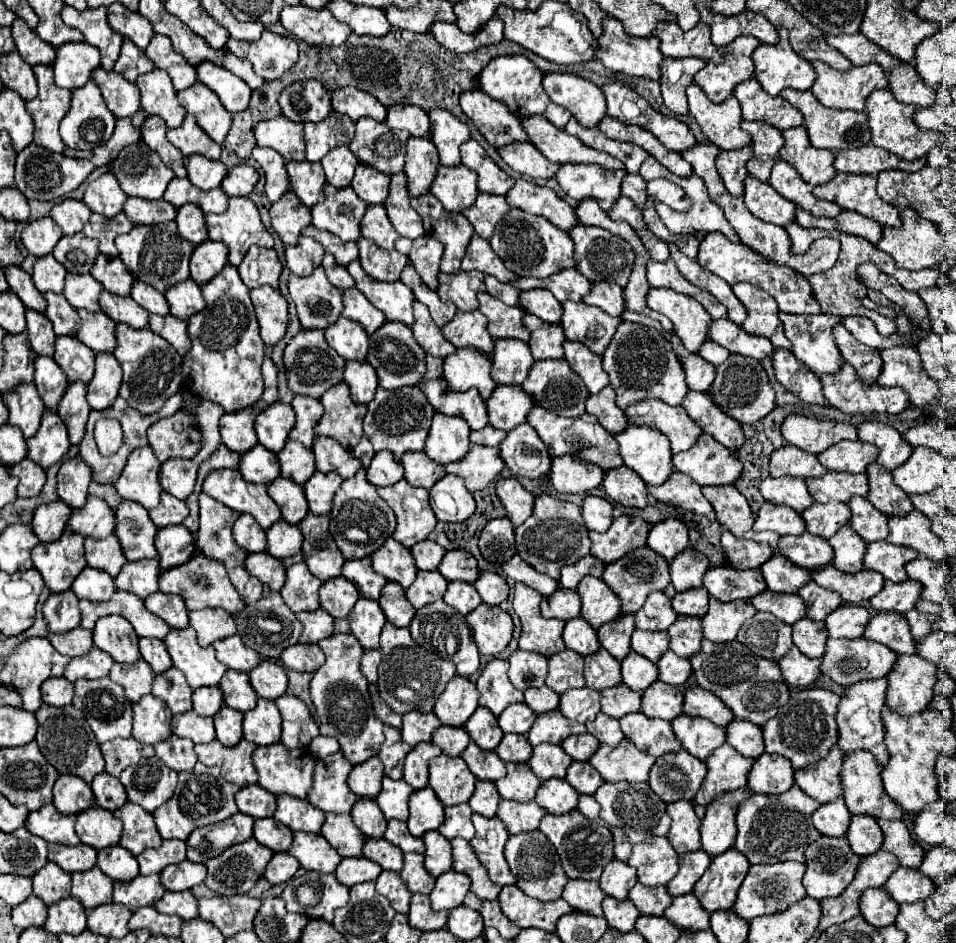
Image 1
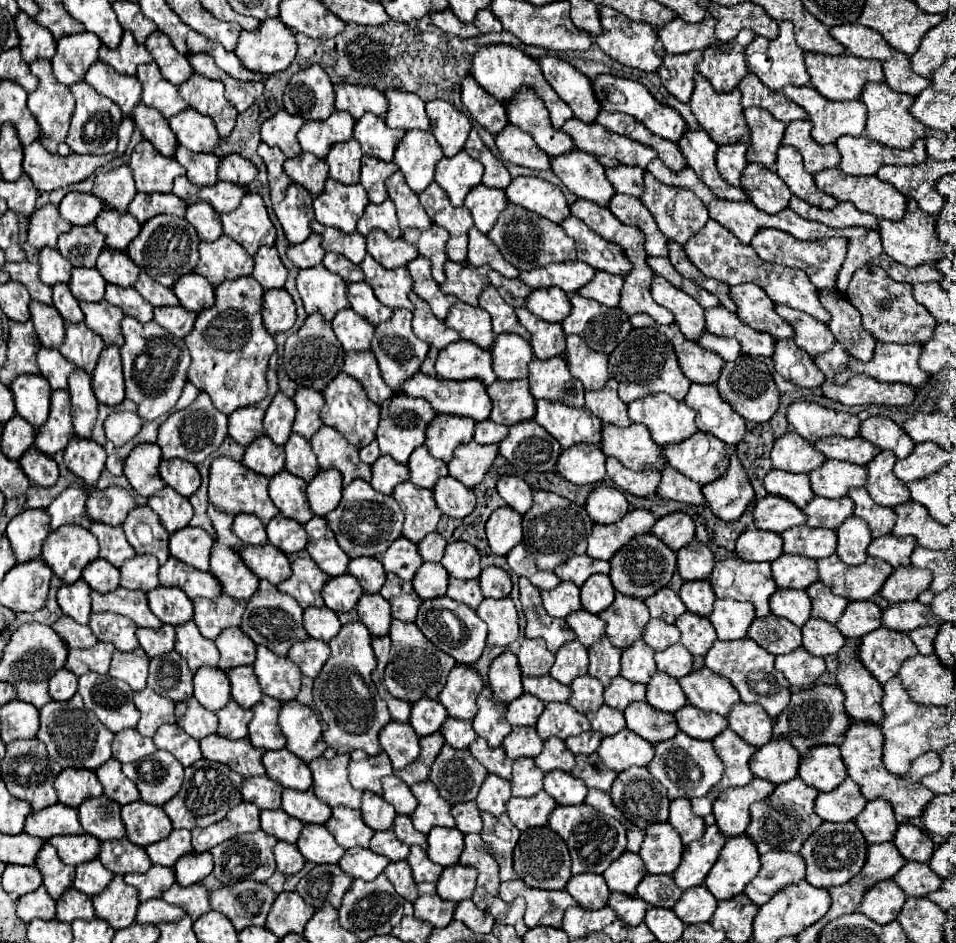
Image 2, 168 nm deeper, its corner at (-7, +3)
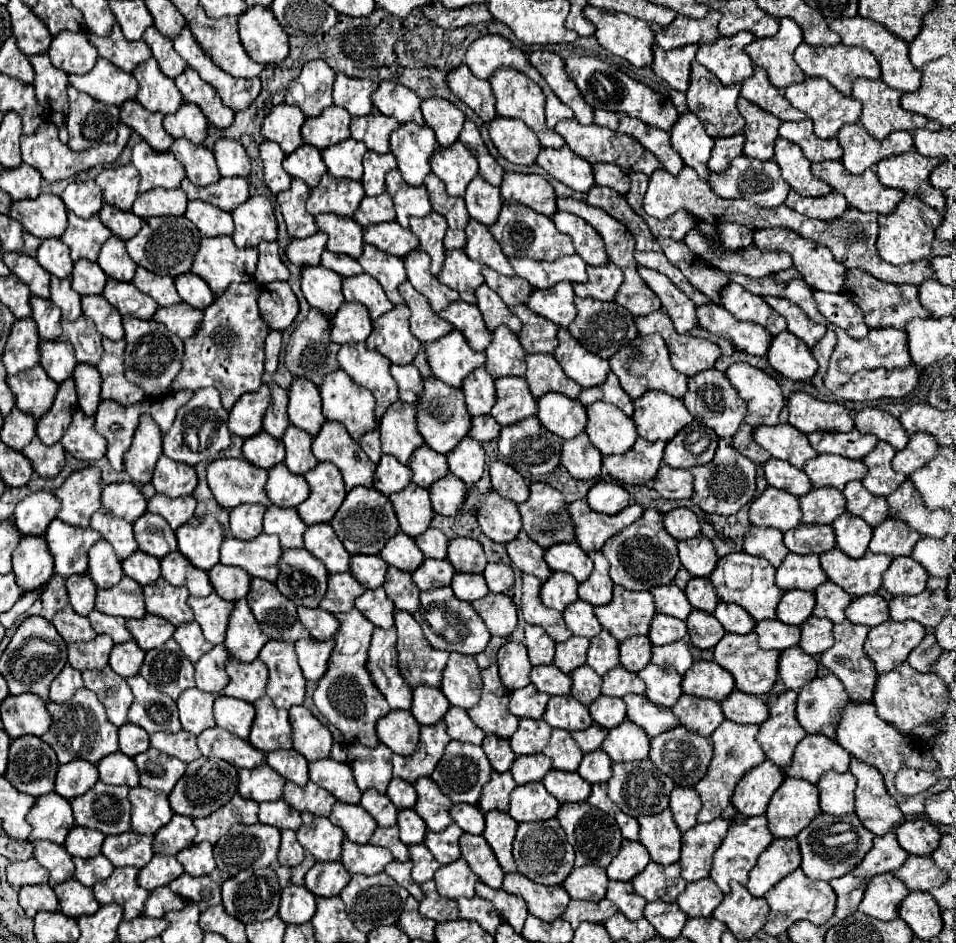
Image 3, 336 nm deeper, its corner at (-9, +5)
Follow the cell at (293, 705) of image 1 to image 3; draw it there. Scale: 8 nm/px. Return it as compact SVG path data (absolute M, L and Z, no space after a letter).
M293 706L289 710L293 726L293 748L299 750L309 762L327 758L333 738L327 726L323 726L305 706Z

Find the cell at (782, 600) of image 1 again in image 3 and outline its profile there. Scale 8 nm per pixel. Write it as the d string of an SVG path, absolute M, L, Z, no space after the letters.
M787 590L777 606L777 620L801 626L815 608L815 596L807 590Z

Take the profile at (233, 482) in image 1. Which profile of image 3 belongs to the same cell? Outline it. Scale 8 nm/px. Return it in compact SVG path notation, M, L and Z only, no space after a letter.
M219 458L207 466L207 484L223 508L239 504L271 506L265 494L267 472L251 466L245 458Z

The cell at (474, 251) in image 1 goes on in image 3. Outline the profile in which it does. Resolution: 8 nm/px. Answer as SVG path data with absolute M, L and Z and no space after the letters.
M473 220L465 226L465 234L467 234L467 244L465 244L465 254L471 260L483 262L485 266L505 274L505 276L513 276L515 272L511 270L509 260L505 258L505 254L501 252L499 242L491 236L489 228L483 226L481 222Z

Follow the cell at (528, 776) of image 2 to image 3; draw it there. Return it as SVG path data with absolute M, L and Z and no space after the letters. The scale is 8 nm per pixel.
M545 754L535 756L517 756L511 768L511 774L517 784L537 782L543 780L543 776L551 770L551 758L545 758Z

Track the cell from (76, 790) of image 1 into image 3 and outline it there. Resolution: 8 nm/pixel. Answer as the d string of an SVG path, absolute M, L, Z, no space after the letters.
M83 760L67 762L59 766L55 792L59 792L63 798L69 800L79 794L85 794L97 780L99 780L99 774L97 774L95 764L83 762Z

